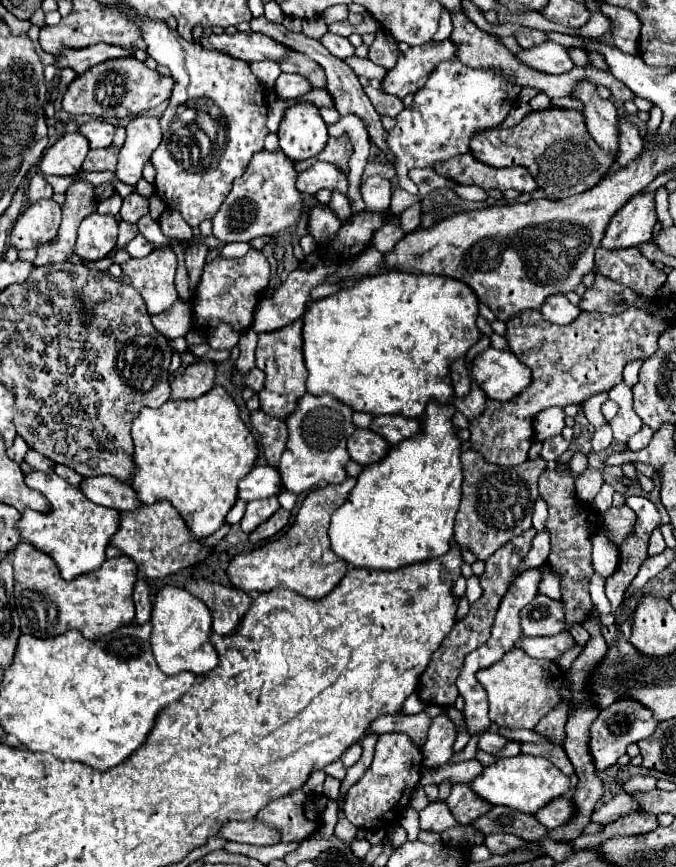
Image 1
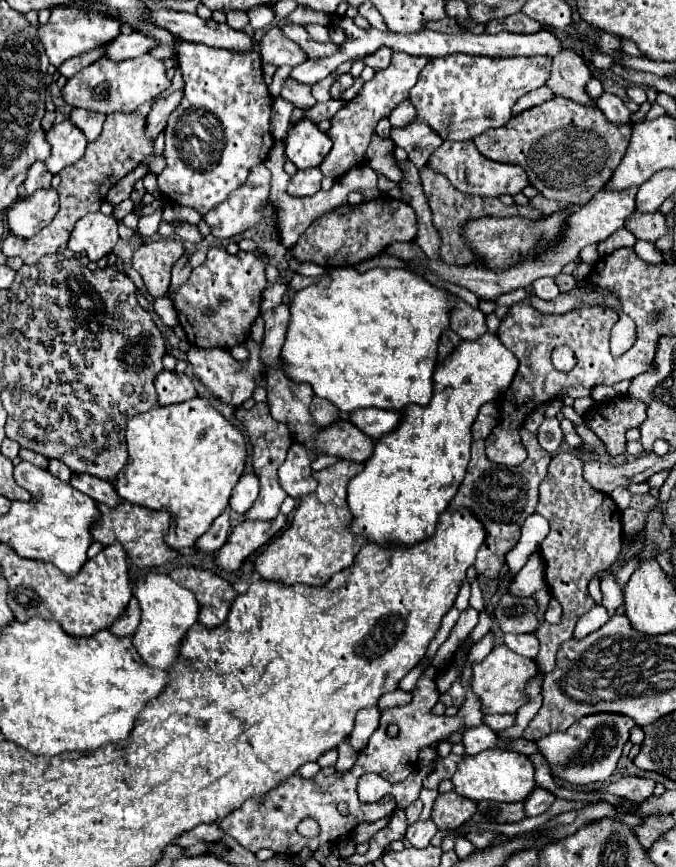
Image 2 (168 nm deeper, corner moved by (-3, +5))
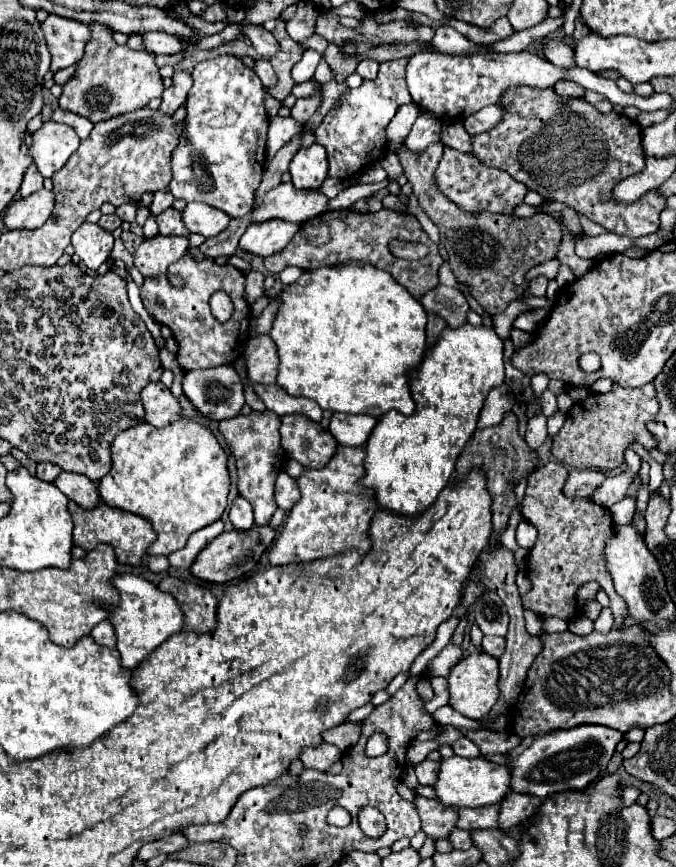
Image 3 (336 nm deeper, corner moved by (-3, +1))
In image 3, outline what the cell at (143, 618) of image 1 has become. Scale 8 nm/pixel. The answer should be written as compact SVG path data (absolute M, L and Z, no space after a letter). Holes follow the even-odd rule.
M108 620L96 624L96 626L92 628L90 636L92 636L94 642L100 644L100 646L106 646L106 648L114 648L114 646L116 646L116 634L114 634L114 628L112 628L112 624L110 624Z

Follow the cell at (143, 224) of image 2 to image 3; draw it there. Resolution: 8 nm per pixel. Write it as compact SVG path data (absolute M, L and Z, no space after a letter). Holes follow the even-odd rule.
M164 188L164 190L158 190L158 192L154 194L154 202L152 202L152 206L150 206L152 218L154 218L156 214L160 214L162 210L170 208L170 206L172 206L172 202L174 202L174 196L170 194L170 190L168 190L168 188Z

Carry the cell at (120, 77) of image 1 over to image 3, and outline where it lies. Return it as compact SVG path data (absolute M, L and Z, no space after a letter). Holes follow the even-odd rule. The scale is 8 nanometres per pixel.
M90 24L90 32L92 38L86 44L84 56L78 62L74 76L62 86L62 96L58 98L62 110L76 112L90 122L100 122L134 112L164 92L152 54L134 52L128 46L116 44L112 38L112 28L104 28L104 24Z

